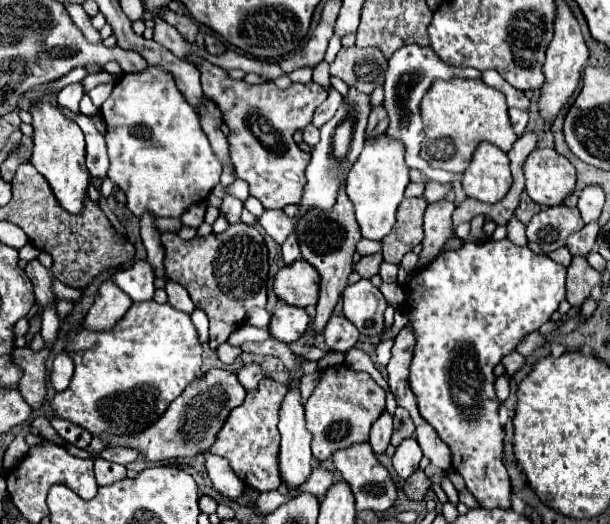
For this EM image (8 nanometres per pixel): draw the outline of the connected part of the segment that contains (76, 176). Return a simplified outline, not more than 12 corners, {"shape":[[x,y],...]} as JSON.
{"shape":[[35,104],[31,164],[67,212],[83,210],[91,174],[83,132]]}

